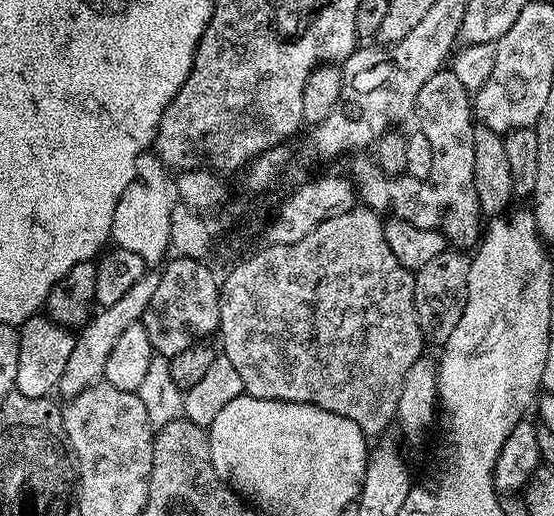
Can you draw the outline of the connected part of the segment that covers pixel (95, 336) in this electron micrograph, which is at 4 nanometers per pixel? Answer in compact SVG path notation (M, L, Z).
M144 271L143 277L137 282L133 282L133 287L119 301L113 302L113 306L108 308L99 308L91 319L78 329L73 354L69 354L69 362L65 365L65 374L61 374L61 382L57 389L58 395L70 398L81 394L81 390L90 388L92 384L100 383L105 370L105 362L109 362L109 354L113 350L114 344L117 343L117 338L121 338L121 334L128 326L142 321L145 306L149 306L149 298L153 298L153 294L157 291L158 281L158 271Z

